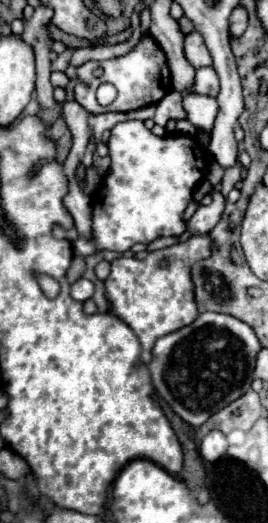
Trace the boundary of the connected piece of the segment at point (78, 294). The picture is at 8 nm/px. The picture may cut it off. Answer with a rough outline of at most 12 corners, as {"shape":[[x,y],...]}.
{"shape":[[86,278],[70,286],[70,296],[78,302],[94,294],[94,284]]}

